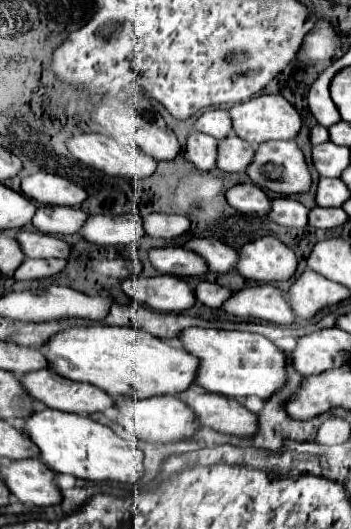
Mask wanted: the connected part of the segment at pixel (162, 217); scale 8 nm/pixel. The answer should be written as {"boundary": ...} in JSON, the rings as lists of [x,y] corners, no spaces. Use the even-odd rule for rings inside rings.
{"boundary":[[[149,213],[143,217],[145,223],[145,233],[149,237],[163,237],[163,239],[173,239],[183,235],[191,221],[181,215],[165,215],[165,213]]]}

